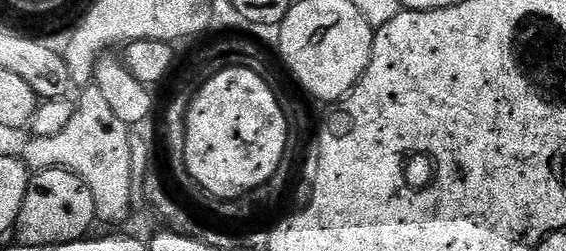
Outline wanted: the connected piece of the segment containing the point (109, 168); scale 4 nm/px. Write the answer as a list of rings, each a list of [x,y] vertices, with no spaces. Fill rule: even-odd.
[[[97,85],[83,91],[77,98],[70,123],[56,136],[31,136],[20,154],[34,171],[68,168],[81,177],[96,202],[96,219],[102,224],[122,224],[131,214],[132,157],[130,127],[113,111],[108,99]]]

